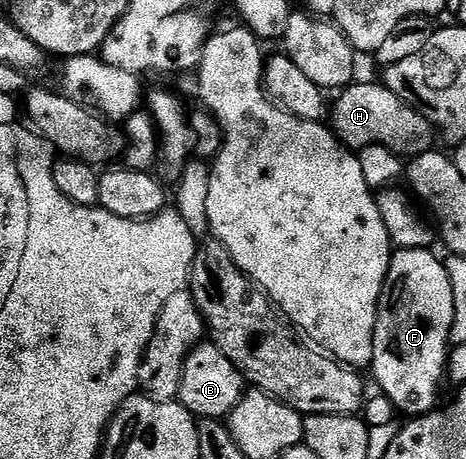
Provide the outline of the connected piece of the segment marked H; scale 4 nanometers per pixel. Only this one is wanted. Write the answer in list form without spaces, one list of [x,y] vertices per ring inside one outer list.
[[[356,81],[346,88],[333,103],[333,134],[344,147],[359,152],[363,147],[379,145],[400,157],[424,155],[432,150],[433,129],[408,103],[403,103],[382,82],[362,83]]]

